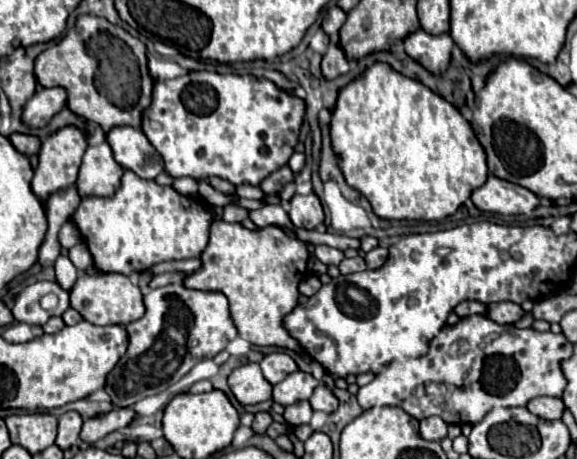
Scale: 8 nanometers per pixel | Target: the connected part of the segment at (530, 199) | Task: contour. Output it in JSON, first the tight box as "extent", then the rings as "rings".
{"extent":[472,175,540,215],"rings":[[[494,175],[472,193],[472,201],[480,211],[500,215],[524,215],[532,213],[540,205],[538,195]]]}

